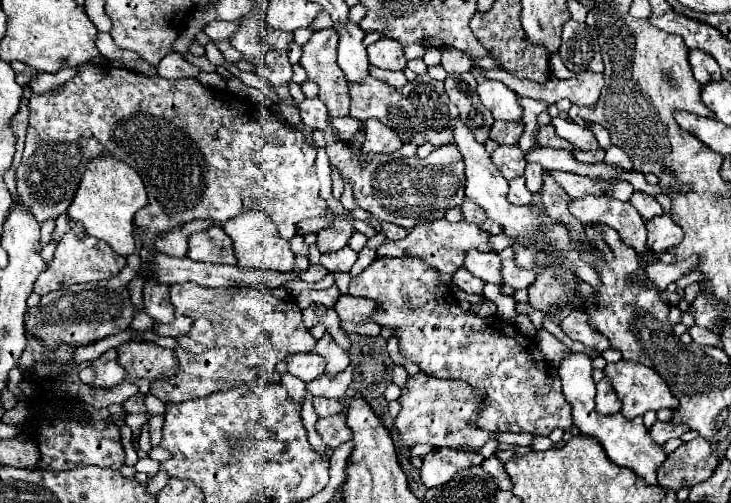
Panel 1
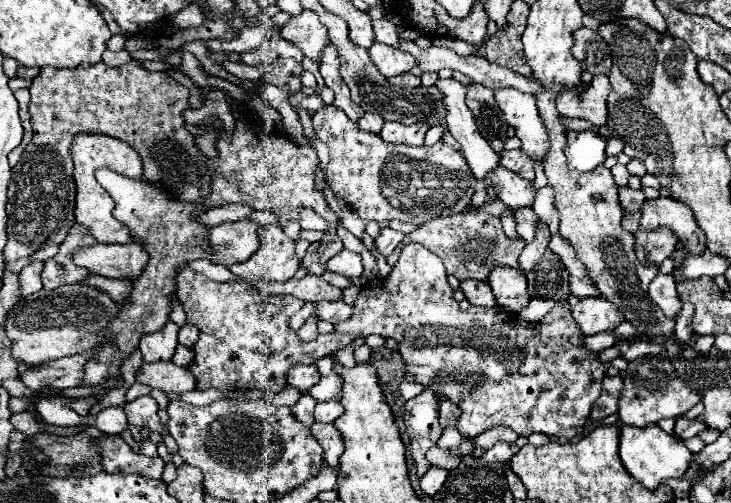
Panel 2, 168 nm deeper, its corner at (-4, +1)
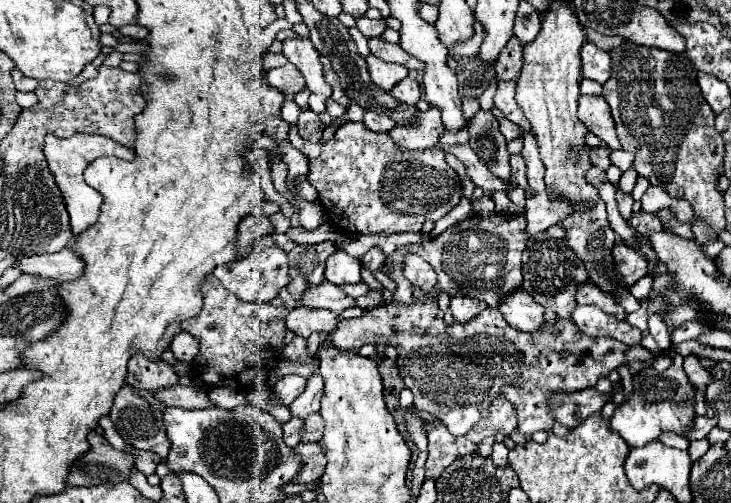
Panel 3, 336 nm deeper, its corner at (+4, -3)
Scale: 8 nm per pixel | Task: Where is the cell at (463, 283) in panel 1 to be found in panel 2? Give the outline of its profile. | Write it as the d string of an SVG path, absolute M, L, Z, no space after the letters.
M466 279L460 283L460 289L462 289L464 297L470 301L470 305L476 305L476 307L494 307L496 305L494 293L488 287L488 283L478 283L478 281Z

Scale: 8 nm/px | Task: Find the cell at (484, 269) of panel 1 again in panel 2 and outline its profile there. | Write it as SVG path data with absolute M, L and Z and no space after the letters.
M496 267L488 277L488 285L494 291L498 307L502 307L508 313L518 313L530 303L526 275L518 269Z

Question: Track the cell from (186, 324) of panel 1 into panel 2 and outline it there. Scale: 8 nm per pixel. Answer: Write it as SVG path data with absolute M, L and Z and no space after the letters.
M186 323L186 325L180 329L180 333L178 333L178 343L192 349L192 347L196 345L196 341L198 341L198 327Z

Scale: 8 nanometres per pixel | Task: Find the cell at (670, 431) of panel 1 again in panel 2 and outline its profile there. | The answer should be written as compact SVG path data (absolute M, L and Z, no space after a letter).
M680 417L680 419L676 419L676 437L680 437L680 439L688 439L688 437L694 437L694 435L698 435L700 431L704 431L708 425L704 423L704 421L698 421L698 419L684 419L684 417Z

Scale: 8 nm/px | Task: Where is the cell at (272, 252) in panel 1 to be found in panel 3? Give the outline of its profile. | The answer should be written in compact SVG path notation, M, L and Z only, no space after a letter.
M270 235L260 237L256 241L252 253L246 255L244 259L218 265L214 269L214 275L222 281L222 285L228 291L232 291L234 295L238 295L244 301L254 301L254 303L268 303L270 299L278 297L278 293L280 293L282 287L286 287L290 283L286 253L272 241Z

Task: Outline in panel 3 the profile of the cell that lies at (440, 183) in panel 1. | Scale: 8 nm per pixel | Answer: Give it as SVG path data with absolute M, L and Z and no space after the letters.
M344 123L336 129L334 137L320 141L322 153L310 163L308 183L318 191L318 199L326 209L330 221L352 233L400 233L420 231L424 221L438 221L452 211L462 199L462 183L458 173L446 163L440 147L424 151L408 151L396 147L386 133L364 131L362 123Z

